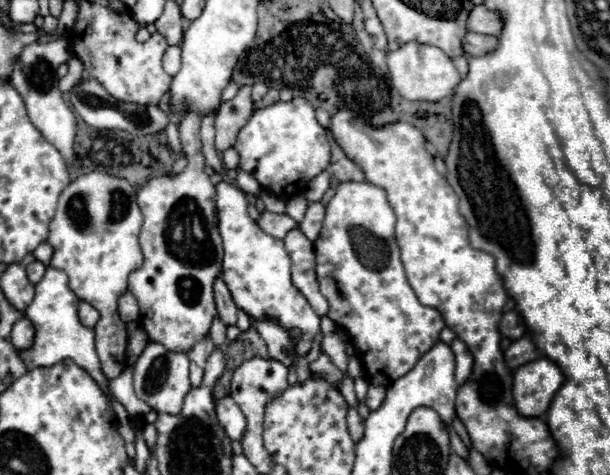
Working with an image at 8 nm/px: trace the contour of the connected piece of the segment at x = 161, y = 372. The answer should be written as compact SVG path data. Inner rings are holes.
M148 342L142 354L134 364L134 390L140 400L144 400L150 408L158 414L178 414L184 404L184 396L190 392L190 378L188 378L190 358L186 352L166 350L158 342Z

